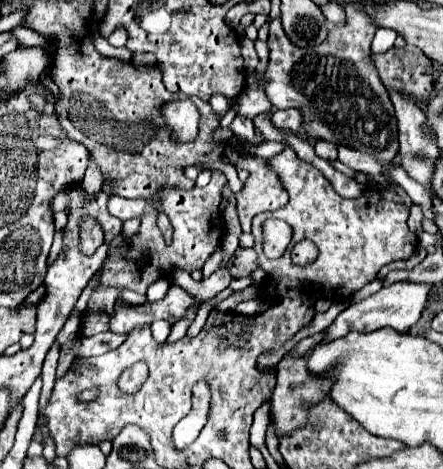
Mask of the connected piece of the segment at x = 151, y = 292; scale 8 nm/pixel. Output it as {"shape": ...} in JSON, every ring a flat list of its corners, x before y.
{"shape":[[161,278,147,288,146,297,148,301,150,302,156,302,159,300,162,300,165,297,165,294,167,293,167,290,169,288,169,278]]}

